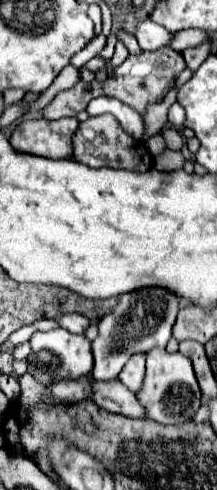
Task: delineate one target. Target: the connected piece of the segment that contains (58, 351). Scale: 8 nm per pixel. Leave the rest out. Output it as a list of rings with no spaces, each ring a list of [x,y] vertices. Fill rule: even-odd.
[[[56,327],[46,333],[34,333],[30,339],[32,351],[28,355],[28,371],[38,377],[44,385],[48,385],[54,377],[60,379],[80,379],[84,375],[90,375],[92,371],[92,351],[90,341],[84,335],[74,335],[62,327]]]

